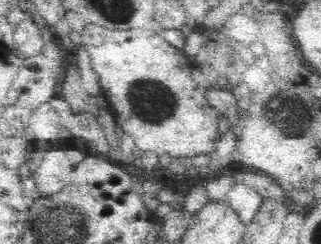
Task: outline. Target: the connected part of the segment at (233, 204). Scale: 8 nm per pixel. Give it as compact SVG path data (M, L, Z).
M238 182L236 186L226 194L226 204L230 206L233 214L247 225L258 213L264 199L245 183Z

